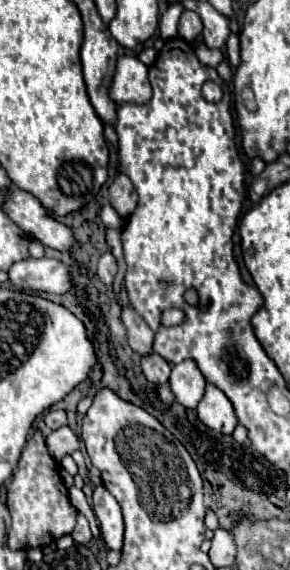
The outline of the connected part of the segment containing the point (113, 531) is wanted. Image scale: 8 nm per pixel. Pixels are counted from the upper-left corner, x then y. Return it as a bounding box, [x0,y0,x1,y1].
[92,485,124,551]

